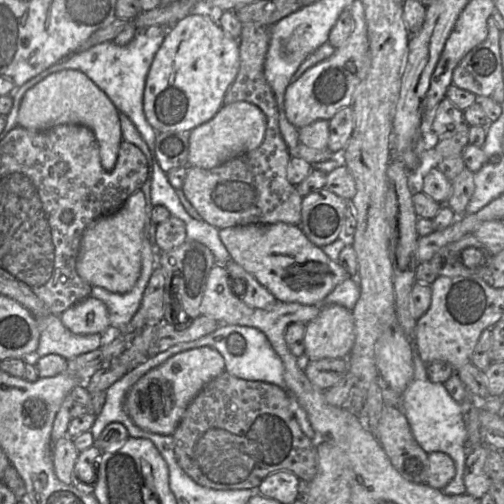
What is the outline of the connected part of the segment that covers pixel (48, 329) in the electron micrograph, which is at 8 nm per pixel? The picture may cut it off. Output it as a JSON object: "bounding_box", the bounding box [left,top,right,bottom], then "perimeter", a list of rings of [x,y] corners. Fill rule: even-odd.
{"bounding_box":[23,315,106,362],"perimeter":[[[58,315],[34,316],[39,330],[39,343],[35,352],[23,356],[25,362],[36,361],[47,354],[58,354],[67,360],[100,348],[106,334],[74,334],[61,322]]]}

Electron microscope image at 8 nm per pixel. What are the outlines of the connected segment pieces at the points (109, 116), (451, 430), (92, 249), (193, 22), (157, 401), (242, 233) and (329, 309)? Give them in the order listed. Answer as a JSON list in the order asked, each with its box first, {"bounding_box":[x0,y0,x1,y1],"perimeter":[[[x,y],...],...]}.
[{"bounding_box":[18,69,122,171],"perimeter":[[[66,69],[50,74],[31,87],[20,103],[18,126],[38,130],[63,124],[90,128],[99,145],[102,167],[107,171],[114,168],[122,141],[119,111],[108,96],[79,70]]]},{"bounding_box":[401,348,467,495],"perimeter":[[[414,348],[414,375],[402,394],[401,410],[405,414],[411,432],[427,453],[444,452],[455,464],[454,478],[441,491],[445,495],[461,495],[466,493],[464,485],[464,468],[467,454],[467,431],[461,412],[461,404],[456,402],[442,383],[432,383],[426,373],[426,364],[415,352]]]},{"bounding_box":[76,189,146,293],"perimeter":[[[141,189],[132,193],[115,213],[92,221],[84,230],[76,261],[78,275],[91,286],[126,293],[141,274],[141,245],[144,237],[146,201]]]},{"bounding_box":[143,14,239,132],"perimeter":[[[189,14],[169,27],[150,66],[143,93],[144,114],[156,132],[190,132],[216,115],[238,74],[239,47],[239,40],[227,36],[220,24],[207,14]]]},{"bounding_box":[125,346,225,435],"perimeter":[[[203,346],[180,352],[147,372],[131,387],[125,398],[125,410],[139,428],[156,434],[173,435],[189,404],[210,381],[224,371],[225,360],[212,347]]]},{"bounding_box":[219,222,350,305],"perimeter":[[[277,222],[273,224],[247,224],[223,228],[219,236],[231,259],[251,273],[257,281],[270,291],[278,302],[321,305],[326,296],[350,276],[337,261],[325,255],[321,247],[314,245],[299,226]]]},{"bounding_box":[304,304,354,359],"perimeter":[[[338,304],[321,306],[318,316],[306,324],[304,359],[346,359],[354,341],[352,312]]]}]

